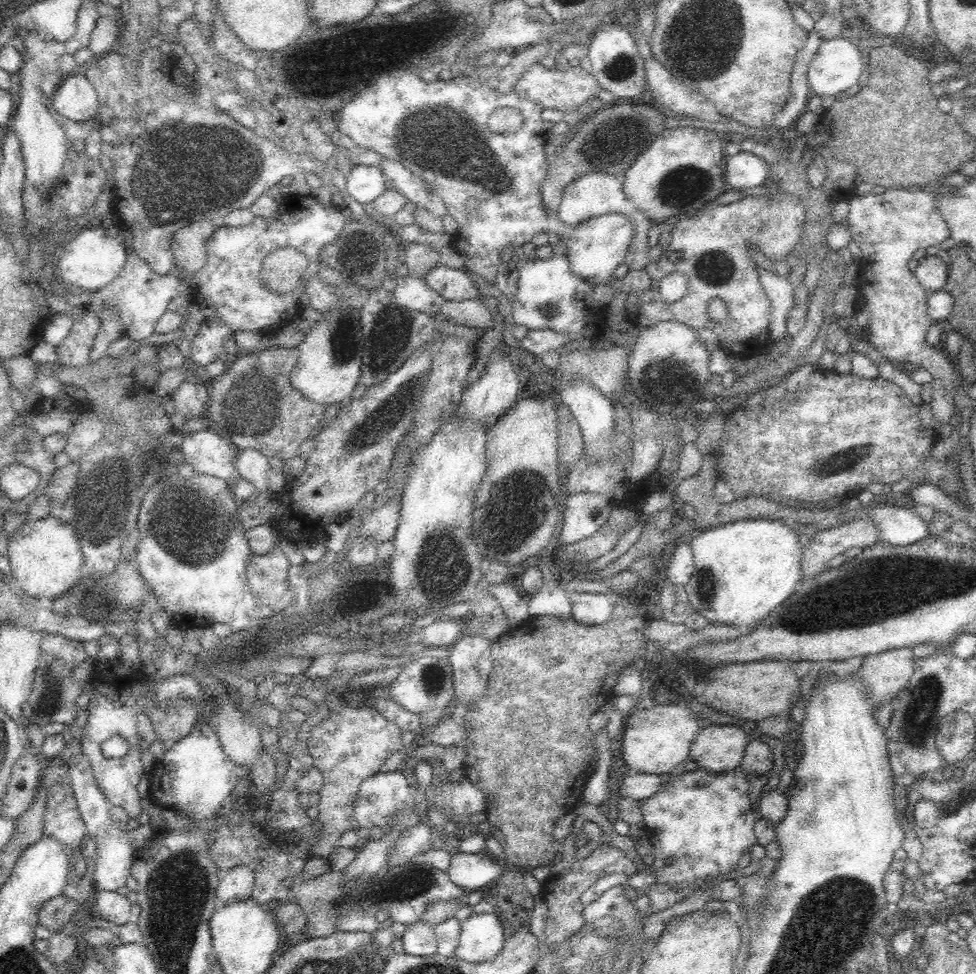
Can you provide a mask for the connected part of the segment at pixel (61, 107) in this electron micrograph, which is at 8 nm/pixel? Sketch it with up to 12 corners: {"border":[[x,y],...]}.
{"border":[[80,70],[64,75],[48,101],[72,122],[96,114],[98,94]]}

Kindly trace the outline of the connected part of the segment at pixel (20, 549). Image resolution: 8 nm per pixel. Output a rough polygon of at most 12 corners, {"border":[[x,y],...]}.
{"border":[[51,515],[10,534],[10,575],[50,605],[86,575],[72,527]]}

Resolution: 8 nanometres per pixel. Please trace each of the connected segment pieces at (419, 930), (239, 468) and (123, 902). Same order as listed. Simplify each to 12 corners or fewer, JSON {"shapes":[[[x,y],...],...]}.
{"shapes":[[[408,925],[401,937],[403,952],[432,956],[437,952],[435,926]],[[240,450],[235,471],[258,494],[269,492],[267,456]],[[124,891],[97,893],[94,911],[110,924],[128,924],[131,905]]]}

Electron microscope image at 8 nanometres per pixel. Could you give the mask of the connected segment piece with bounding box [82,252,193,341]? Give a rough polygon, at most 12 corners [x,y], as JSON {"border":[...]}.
{"border":[[138,253],[94,291],[86,308],[112,307],[132,341],[145,341],[192,284],[152,273]]}

